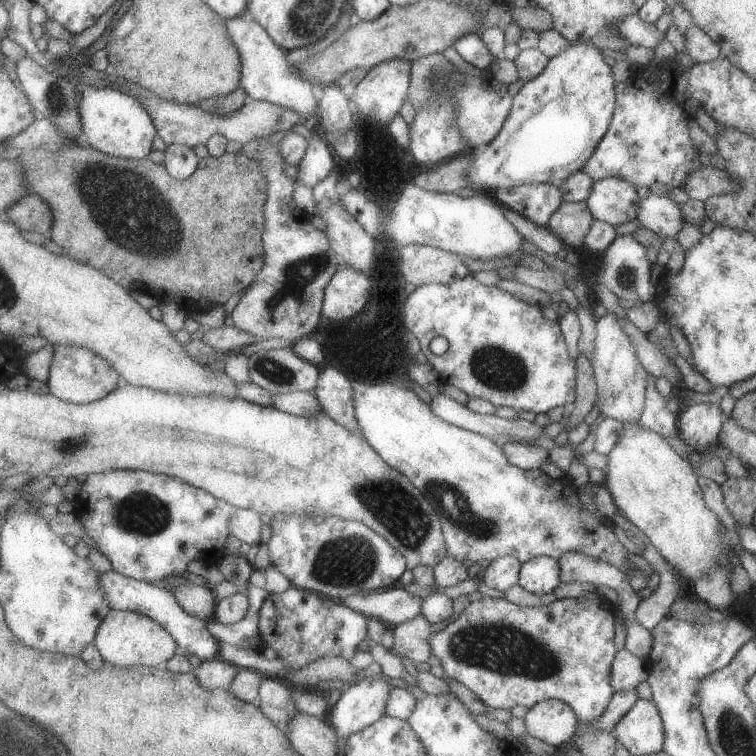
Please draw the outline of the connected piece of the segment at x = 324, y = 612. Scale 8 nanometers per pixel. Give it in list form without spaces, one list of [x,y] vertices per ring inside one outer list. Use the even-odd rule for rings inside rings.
[[[296,585],[284,594],[272,594],[261,608],[260,616],[264,642],[270,640],[268,646],[278,650],[278,653],[282,652],[279,658],[288,662],[292,660],[292,666],[296,668],[306,666],[324,656],[343,656],[352,660],[356,646],[366,638],[364,614],[348,608],[343,601],[328,598]],[[266,607],[268,607],[268,616],[272,618],[268,622],[268,630],[266,630]]]

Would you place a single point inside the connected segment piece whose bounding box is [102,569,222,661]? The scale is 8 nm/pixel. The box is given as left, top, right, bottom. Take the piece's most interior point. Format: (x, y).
(125, 593)

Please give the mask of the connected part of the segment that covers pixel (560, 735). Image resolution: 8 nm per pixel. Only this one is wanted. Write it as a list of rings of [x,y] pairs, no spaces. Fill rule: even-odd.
[[[556,699],[536,703],[523,720],[530,736],[556,748],[572,739],[580,722],[566,702]]]

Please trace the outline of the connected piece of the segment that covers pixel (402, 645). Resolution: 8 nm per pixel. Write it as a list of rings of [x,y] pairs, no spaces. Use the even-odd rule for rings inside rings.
[[[420,614],[400,626],[393,627],[394,646],[389,652],[399,657],[408,656],[414,664],[428,663],[432,654],[430,625],[428,619]]]

